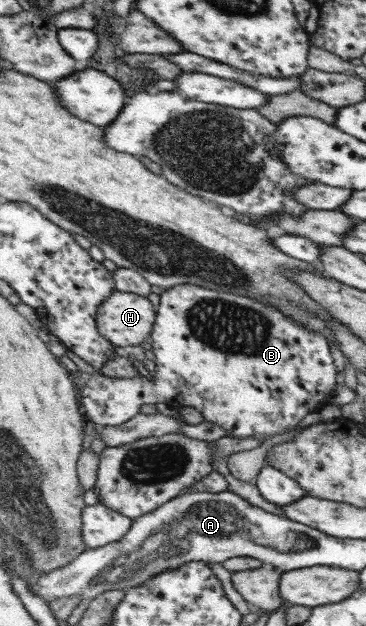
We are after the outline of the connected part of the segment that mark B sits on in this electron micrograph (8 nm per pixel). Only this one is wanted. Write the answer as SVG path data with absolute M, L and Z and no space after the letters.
M194 284L165 289L156 308L149 342L155 356L155 372L150 372L151 380L140 374L139 377L115 380L95 374L91 380L81 382L79 402L86 420L96 426L119 426L140 414L144 404L163 403L172 409L191 406L203 414L205 421L225 429L228 436L262 439L262 436L286 432L307 414L326 405L337 385L337 368L323 336L286 317L278 308L239 294Z

